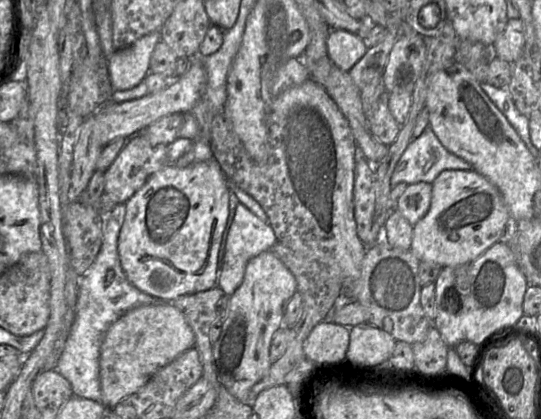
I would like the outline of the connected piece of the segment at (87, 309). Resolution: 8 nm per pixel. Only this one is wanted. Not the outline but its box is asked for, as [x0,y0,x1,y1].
[56,204,164,401]

